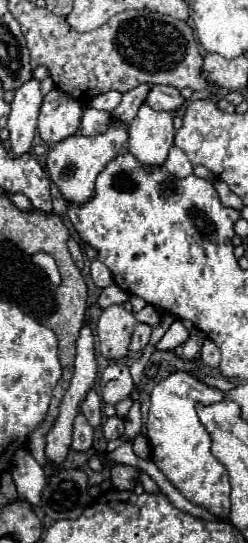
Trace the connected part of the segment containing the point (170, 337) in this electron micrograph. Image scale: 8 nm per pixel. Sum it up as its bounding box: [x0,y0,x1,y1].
[156,321,190,351]

